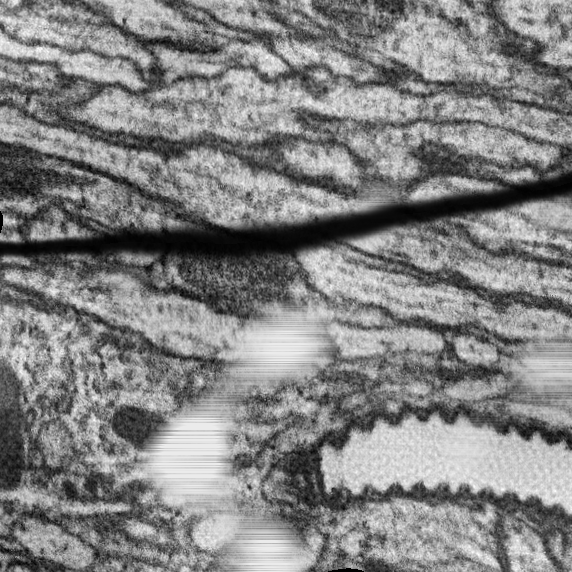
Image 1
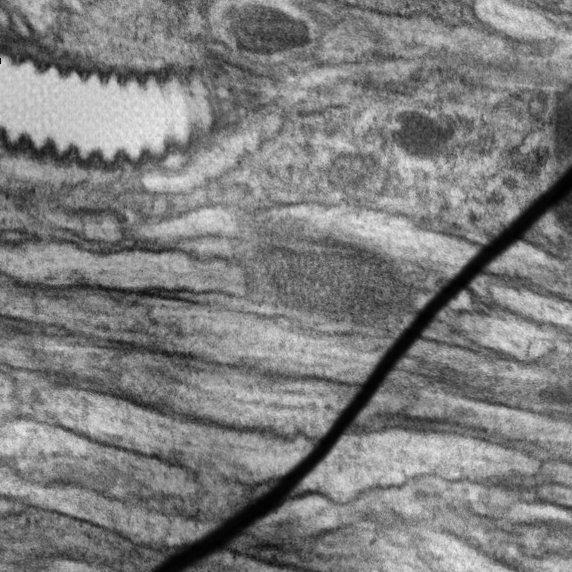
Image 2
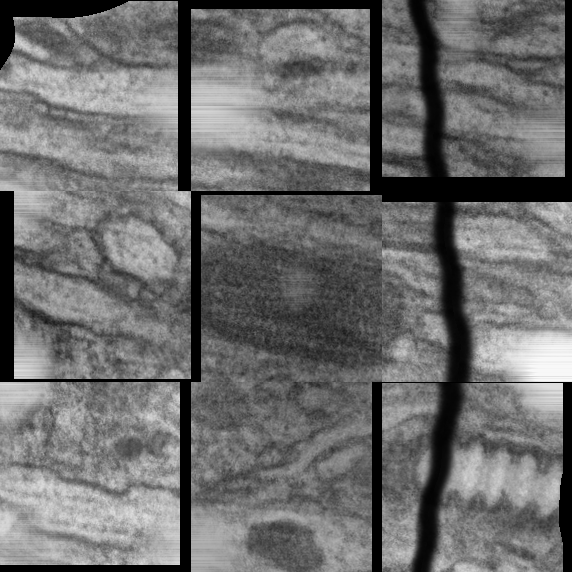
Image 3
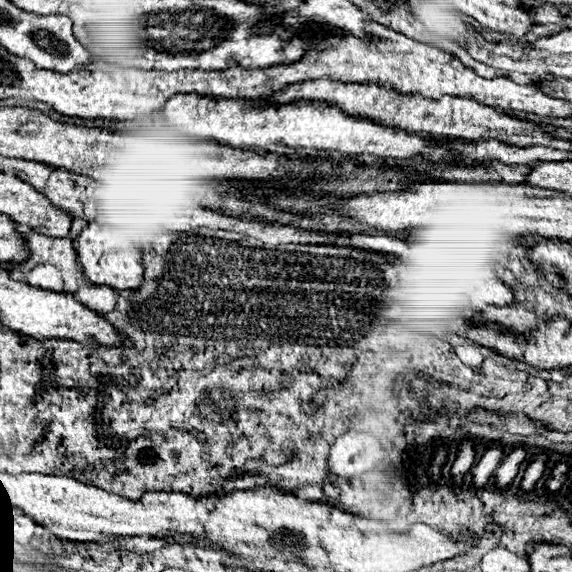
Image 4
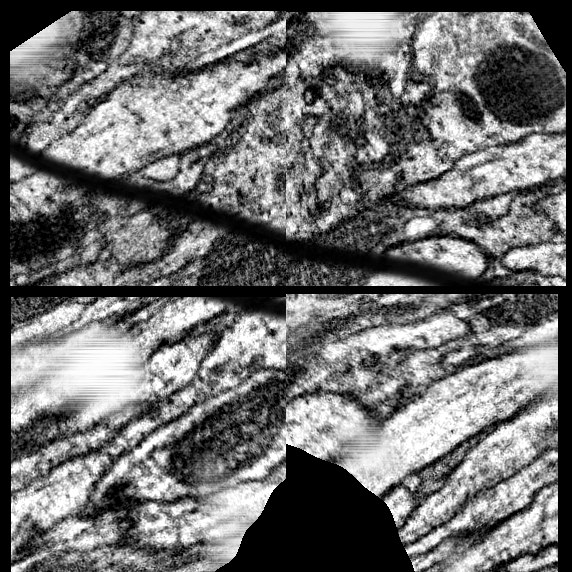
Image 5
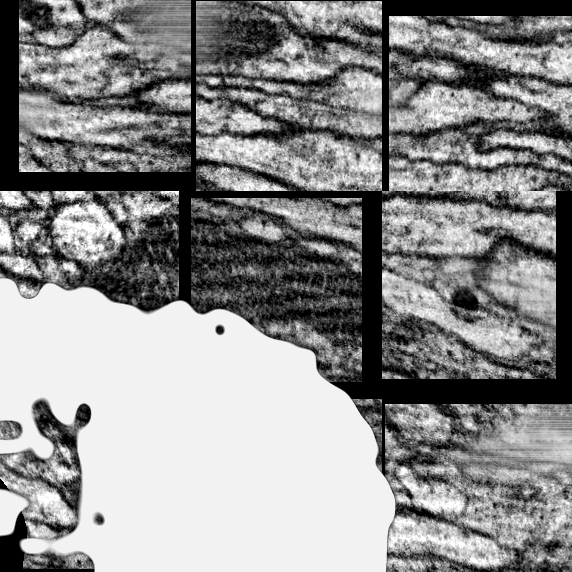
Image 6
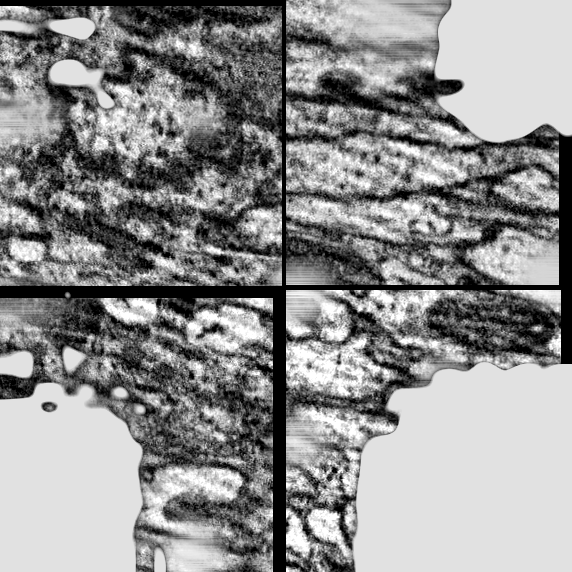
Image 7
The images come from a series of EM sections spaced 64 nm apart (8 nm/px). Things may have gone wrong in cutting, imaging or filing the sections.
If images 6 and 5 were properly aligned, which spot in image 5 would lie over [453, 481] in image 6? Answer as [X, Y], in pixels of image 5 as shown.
[75, 208]

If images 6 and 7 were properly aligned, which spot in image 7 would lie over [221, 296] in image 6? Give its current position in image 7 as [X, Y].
[231, 16]

